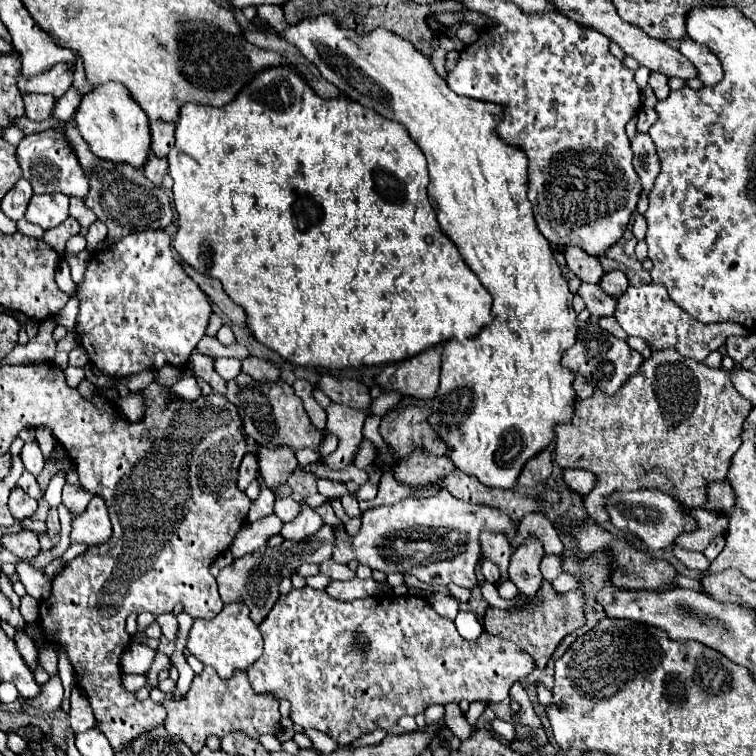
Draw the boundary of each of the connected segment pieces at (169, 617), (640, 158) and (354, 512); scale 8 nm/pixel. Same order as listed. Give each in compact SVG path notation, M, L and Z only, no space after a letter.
M162 614L162 616L156 618L156 622L160 624L162 634L164 634L172 644L176 644L176 640L178 640L178 620L176 620L176 616L174 616L174 614Z
M636 134L634 140L630 140L634 150L634 170L640 176L644 192L652 190L652 184L660 172L660 160L654 150L654 142L648 134Z
M344 494L342 498L342 506L346 510L346 514L352 518L352 516L360 516L360 508L358 508L358 500L352 496L352 494Z

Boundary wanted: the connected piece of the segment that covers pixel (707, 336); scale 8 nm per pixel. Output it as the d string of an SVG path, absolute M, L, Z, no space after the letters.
M662 284L628 286L628 290L618 300L614 316L628 336L642 338L650 346L652 352L676 348L682 356L688 356L696 362L704 362L714 350L722 348L726 344L728 336L748 334L748 330L736 322L724 322L724 324L700 324L700 322L696 322L694 318L690 318L684 310L680 310L670 300L670 296Z

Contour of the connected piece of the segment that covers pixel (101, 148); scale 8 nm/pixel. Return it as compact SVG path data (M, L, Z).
M108 82L84 94L74 120L96 156L112 162L128 162L136 168L144 166L150 152L150 120L120 82Z

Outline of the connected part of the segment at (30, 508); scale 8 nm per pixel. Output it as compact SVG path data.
M16 486L16 488L12 488L8 506L10 506L12 516L14 516L16 520L22 520L22 518L28 518L28 516L32 516L32 514L36 512L38 502L36 502L34 498L30 498L24 490L20 490L20 488Z

